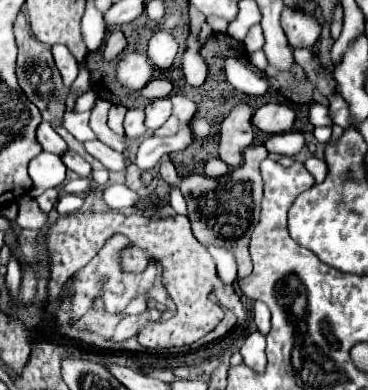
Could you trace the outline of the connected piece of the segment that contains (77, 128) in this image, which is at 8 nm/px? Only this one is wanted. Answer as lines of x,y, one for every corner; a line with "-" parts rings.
70,91
68,103
66,103
68,109
66,109
66,115
64,115
64,127
66,127
78,141
92,141
92,139
96,139
94,131
88,127
90,111
86,111
86,113
74,113
74,111
72,111
74,101
76,101
76,95
74,95
74,91

